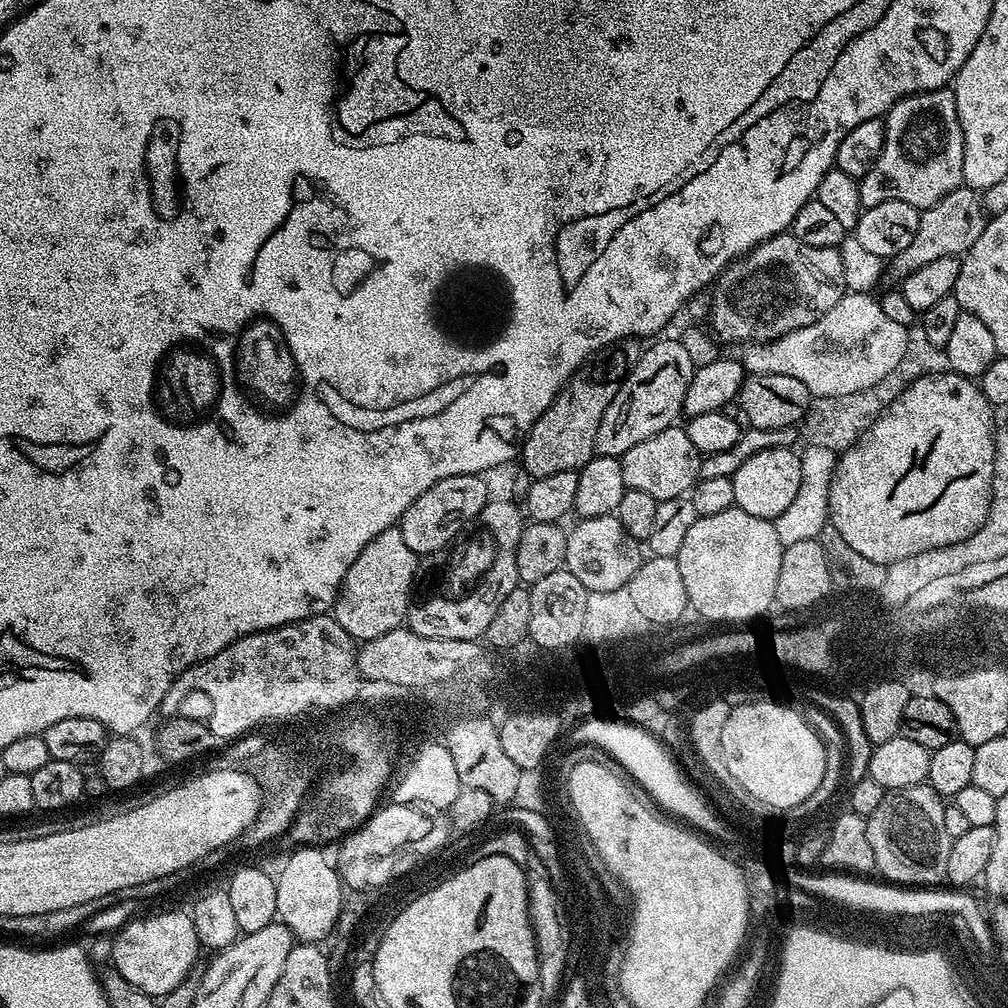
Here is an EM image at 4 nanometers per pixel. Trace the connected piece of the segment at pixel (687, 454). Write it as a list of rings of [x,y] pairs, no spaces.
[[[673,426],[654,434],[654,438],[646,438],[646,442],[638,442],[638,446],[630,446],[619,462],[625,489],[642,490],[642,494],[650,494],[659,502],[691,493],[700,479],[701,459],[702,453],[690,442],[687,431]]]

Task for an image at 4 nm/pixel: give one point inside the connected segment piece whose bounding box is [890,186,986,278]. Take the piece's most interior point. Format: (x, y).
(949, 228)

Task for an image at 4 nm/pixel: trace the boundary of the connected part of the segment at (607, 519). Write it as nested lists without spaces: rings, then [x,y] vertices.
[[[615,515],[590,516],[579,521],[573,532],[567,533],[568,545],[564,555],[567,571],[582,582],[589,592],[619,592],[627,589],[630,578],[642,563],[641,545],[623,526],[616,521]]]

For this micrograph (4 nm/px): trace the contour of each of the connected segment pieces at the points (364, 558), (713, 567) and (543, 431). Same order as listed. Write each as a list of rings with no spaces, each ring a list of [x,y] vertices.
[[[393,526],[382,530],[369,542],[358,554],[356,560],[347,565],[348,573],[344,576],[344,589],[336,600],[336,612],[334,619],[350,634],[357,642],[373,640],[390,630],[401,627],[408,619],[408,609],[413,603],[412,583],[416,580],[416,560],[418,554],[406,546],[399,527]]]
[[[735,506],[722,510],[722,514],[710,514],[709,516],[699,517],[694,522],[694,526],[690,526],[690,531],[686,534],[686,539],[682,541],[682,550],[674,558],[678,562],[678,570],[682,570],[682,582],[686,582],[688,602],[694,609],[694,612],[696,608],[697,614],[705,616],[708,620],[748,620],[744,622],[752,622],[760,618],[763,612],[766,611],[776,599],[776,583],[778,582],[778,574],[780,573],[784,549],[786,547],[785,541],[780,541],[779,530],[781,531],[773,521],[754,518],[754,514],[746,514]]]
[[[624,342],[601,350],[589,356],[573,372],[552,405],[537,418],[522,441],[522,468],[527,475],[529,472],[529,477],[563,472],[579,473],[597,455],[596,439],[602,414],[606,414],[606,406],[610,406],[614,394],[618,394],[622,382],[628,377],[633,363],[640,358],[642,348],[636,344],[639,343]]]

